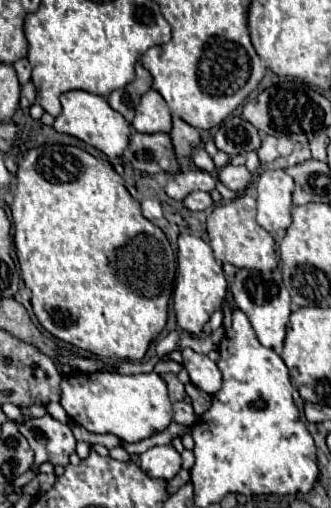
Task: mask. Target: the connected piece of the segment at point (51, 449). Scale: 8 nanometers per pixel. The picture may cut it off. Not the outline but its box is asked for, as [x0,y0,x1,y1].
[19,414,75,464]

